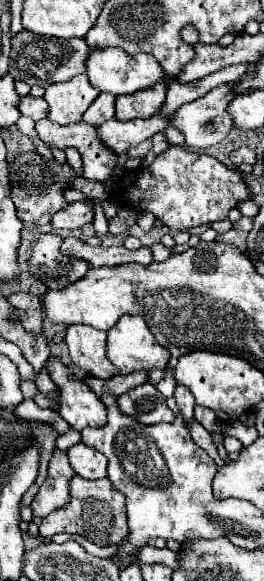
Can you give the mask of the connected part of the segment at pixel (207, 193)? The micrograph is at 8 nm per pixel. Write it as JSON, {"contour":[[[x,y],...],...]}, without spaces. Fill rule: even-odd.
{"contour":[[[168,146],[148,168],[126,172],[118,182],[118,200],[122,206],[138,212],[148,210],[174,232],[190,230],[216,220],[226,220],[238,200],[246,200],[248,188],[236,170],[226,168],[214,157],[188,152],[182,146]]]}

